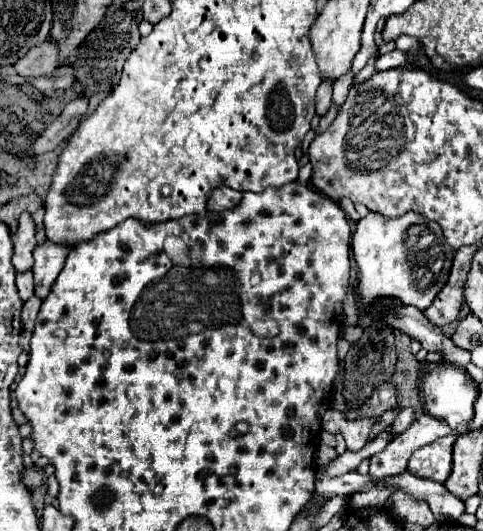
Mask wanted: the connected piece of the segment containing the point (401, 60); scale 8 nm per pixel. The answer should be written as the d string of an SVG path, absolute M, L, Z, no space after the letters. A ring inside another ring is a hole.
M392 50L384 56L378 56L376 60L376 70L388 70L388 68L402 68L402 66L408 66L406 64L406 54L400 52L400 50Z

